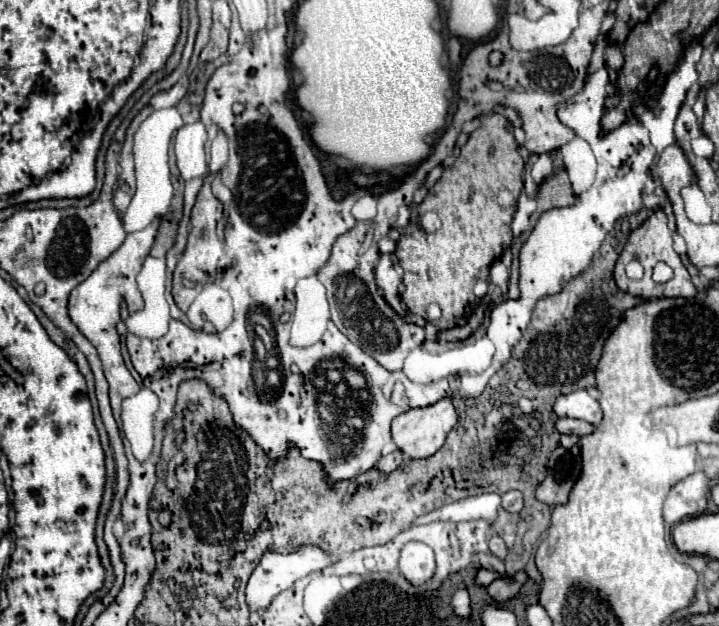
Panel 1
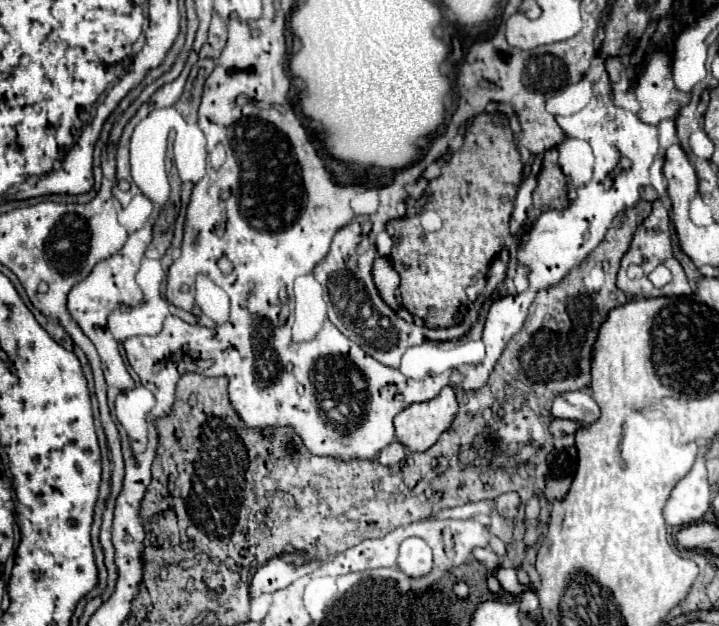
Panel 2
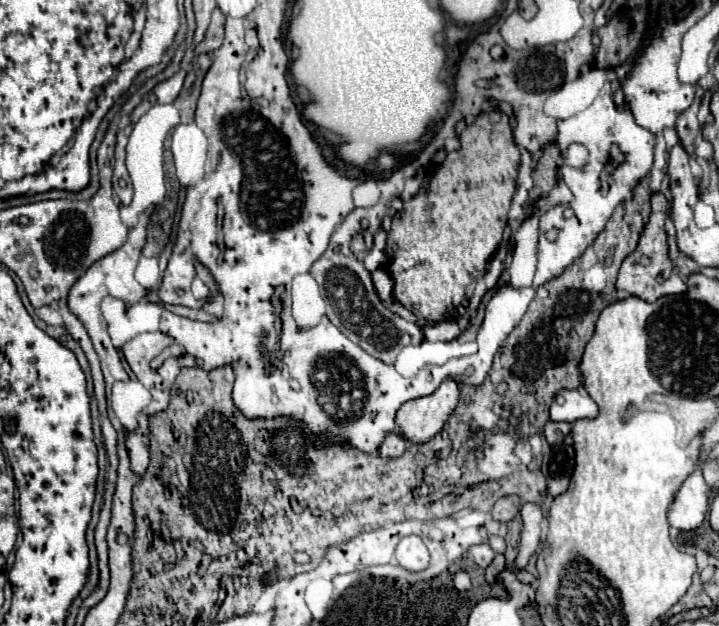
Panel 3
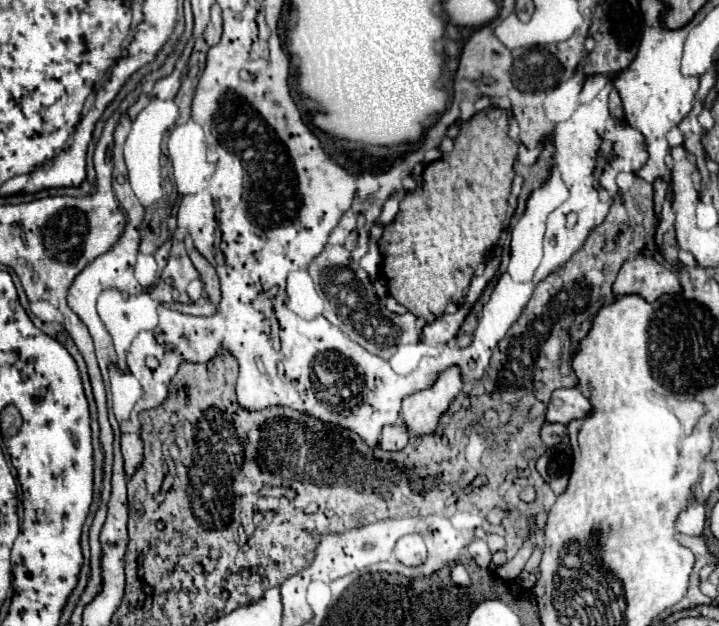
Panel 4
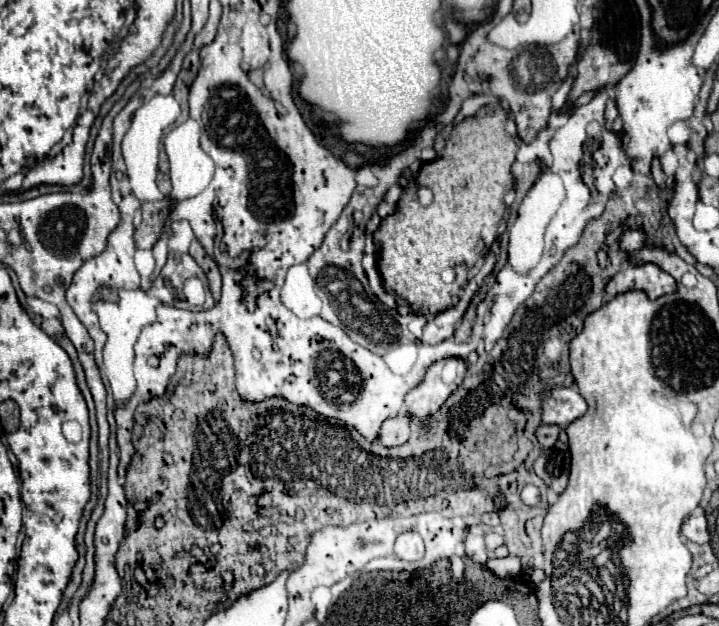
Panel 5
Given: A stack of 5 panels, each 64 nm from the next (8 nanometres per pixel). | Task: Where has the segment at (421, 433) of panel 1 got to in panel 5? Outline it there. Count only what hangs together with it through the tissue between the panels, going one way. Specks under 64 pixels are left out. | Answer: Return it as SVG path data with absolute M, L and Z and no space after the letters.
M446 358L432 364L424 382L406 394L408 414L420 422L426 422L462 384L464 374L466 364L460 358Z

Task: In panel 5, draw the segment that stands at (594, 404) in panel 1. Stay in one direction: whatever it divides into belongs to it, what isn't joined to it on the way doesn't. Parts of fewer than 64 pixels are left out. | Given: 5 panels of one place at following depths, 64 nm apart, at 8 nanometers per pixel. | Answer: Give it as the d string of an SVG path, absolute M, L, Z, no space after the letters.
M576 384L568 388L552 388L550 392L542 394L542 422L544 424L558 424L568 426L576 418L584 416L588 410L586 400L578 392Z

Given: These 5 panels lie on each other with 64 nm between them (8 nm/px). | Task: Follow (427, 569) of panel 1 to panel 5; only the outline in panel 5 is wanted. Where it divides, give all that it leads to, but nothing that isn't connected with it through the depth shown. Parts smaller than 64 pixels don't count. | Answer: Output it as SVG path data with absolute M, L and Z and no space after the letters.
M404 532L396 538L396 546L394 546L394 554L400 560L420 560L424 556L424 542L420 538L420 534L416 532Z

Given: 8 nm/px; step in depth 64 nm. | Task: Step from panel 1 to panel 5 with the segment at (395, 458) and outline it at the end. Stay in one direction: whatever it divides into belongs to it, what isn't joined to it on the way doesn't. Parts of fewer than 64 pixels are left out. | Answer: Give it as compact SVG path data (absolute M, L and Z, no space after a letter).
M408 414L390 418L390 420L386 420L386 422L382 424L380 442L382 442L386 448L404 444L404 442L408 440L408 436L410 436L410 416L408 416Z

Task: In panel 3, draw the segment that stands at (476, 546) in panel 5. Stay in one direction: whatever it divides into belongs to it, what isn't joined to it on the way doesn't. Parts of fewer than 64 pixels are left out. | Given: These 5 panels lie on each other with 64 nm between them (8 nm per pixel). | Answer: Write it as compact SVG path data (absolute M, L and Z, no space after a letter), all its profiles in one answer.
M478 544L478 546L472 546L470 548L470 554L474 558L474 562L482 568L488 568L488 564L494 560L496 552L492 552L492 548L488 544Z

